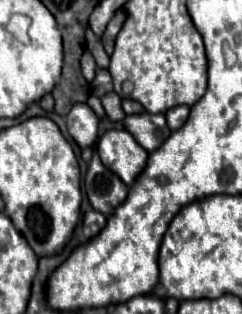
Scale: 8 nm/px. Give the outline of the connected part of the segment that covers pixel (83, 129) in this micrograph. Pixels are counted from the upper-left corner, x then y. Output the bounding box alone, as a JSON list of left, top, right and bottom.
[67,104,99,148]

